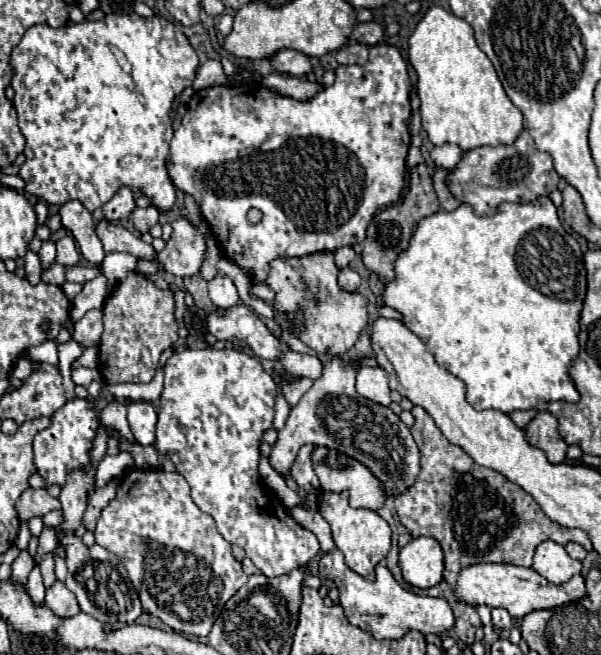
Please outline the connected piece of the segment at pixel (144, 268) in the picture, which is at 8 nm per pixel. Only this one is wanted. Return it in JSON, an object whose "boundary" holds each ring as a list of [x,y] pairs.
{"boundary":[[[178,217],[174,223],[174,233],[166,241],[166,247],[158,253],[156,259],[140,259],[136,271],[144,275],[158,275],[168,273],[174,277],[192,277],[198,275],[204,255],[206,255],[206,241],[200,229],[188,221],[186,217]]]}

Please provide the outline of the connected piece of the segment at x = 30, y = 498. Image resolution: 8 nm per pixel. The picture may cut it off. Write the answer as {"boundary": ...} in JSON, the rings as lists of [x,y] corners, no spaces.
{"boundary":[[[30,489],[24,491],[22,497],[16,503],[16,511],[20,521],[30,521],[32,517],[44,517],[48,511],[61,509],[58,498],[52,497],[48,491],[42,489]]]}

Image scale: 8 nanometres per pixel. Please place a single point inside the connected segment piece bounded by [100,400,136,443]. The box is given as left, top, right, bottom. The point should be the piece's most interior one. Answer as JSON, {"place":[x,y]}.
{"place":[114,415]}

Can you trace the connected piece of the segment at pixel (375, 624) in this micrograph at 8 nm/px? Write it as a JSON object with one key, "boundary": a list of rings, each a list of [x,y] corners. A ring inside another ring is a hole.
{"boundary":[[[334,549],[334,551],[328,551],[322,555],[322,559],[318,561],[318,573],[324,581],[334,583],[338,587],[340,605],[344,609],[346,619],[352,625],[360,627],[362,631],[368,631],[376,639],[400,639],[408,629],[440,635],[440,633],[450,631],[454,625],[454,615],[452,615],[452,609],[446,603],[446,599],[422,597],[422,595],[402,589],[384,565],[378,565],[376,579],[368,581],[368,579],[360,577],[358,573],[354,573],[344,563],[344,555],[338,549]]]}

